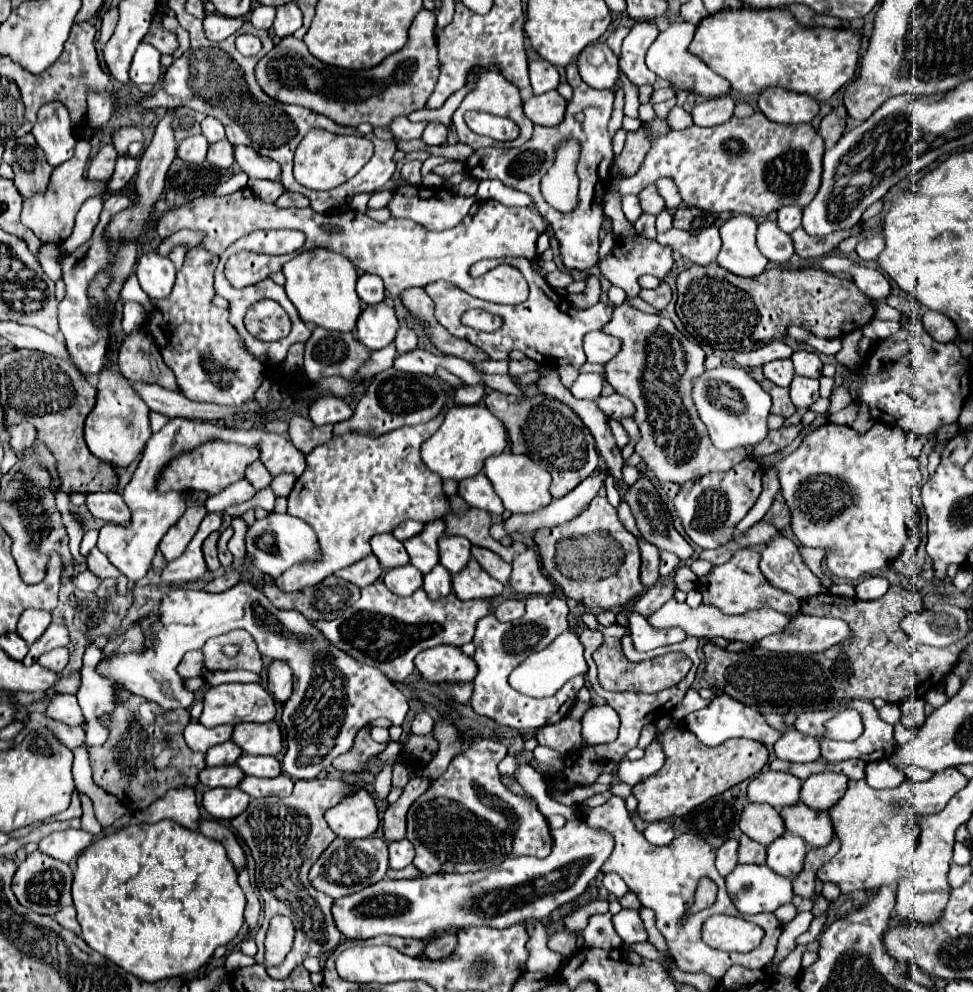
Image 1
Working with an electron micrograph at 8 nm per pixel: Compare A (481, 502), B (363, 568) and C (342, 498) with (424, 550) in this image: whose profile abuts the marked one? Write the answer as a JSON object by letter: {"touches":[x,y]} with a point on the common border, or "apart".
{"A":"apart","B":"apart","C":{"touches":[434,520]}}

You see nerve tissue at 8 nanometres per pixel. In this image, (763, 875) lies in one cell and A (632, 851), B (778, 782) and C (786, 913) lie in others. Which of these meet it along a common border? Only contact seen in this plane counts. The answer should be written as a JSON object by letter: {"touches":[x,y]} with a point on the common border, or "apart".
{"A":{"touches":[730,898]},"B":"apart","C":{"touches":[782,905]}}

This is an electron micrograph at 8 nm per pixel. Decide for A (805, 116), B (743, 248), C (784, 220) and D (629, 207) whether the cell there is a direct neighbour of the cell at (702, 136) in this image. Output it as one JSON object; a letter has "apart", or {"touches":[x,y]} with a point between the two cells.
{"A":{"touches":[782,122]},"B":{"touches":[743,214]},"C":{"touches":[788,205]},"D":{"touches":[629,194]}}

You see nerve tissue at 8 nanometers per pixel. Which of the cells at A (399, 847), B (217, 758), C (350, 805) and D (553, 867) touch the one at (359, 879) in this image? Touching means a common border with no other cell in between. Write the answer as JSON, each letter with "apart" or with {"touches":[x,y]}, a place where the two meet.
{"A":{"touches":[388,855]},"B":"apart","C":{"touches":[353,839]},"D":{"touches":[361,889]}}

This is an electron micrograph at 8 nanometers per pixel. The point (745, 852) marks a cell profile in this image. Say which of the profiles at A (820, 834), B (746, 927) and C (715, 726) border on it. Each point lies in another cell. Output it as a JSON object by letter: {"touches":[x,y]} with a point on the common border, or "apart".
{"A":"apart","B":"apart","C":"apart"}

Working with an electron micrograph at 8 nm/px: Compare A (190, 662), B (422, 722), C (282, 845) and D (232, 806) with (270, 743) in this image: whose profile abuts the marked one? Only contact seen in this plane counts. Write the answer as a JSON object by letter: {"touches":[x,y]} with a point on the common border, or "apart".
{"A":"apart","B":"apart","C":"apart","D":"apart"}

